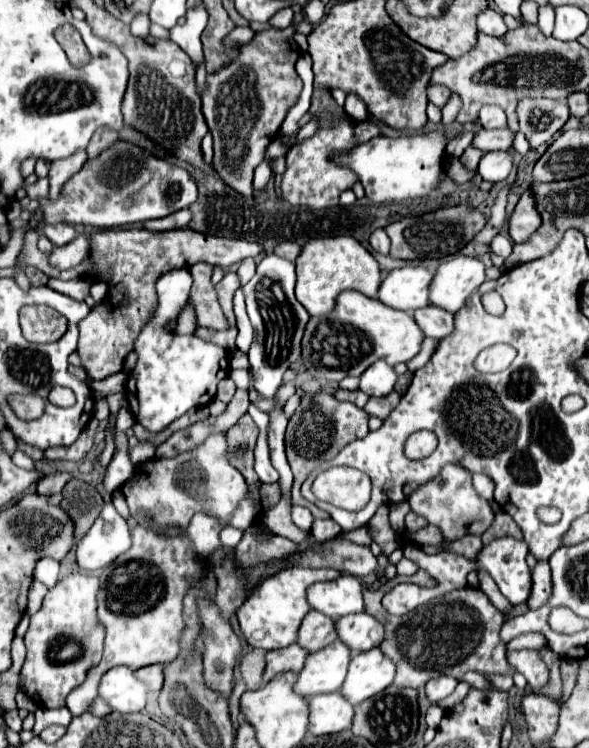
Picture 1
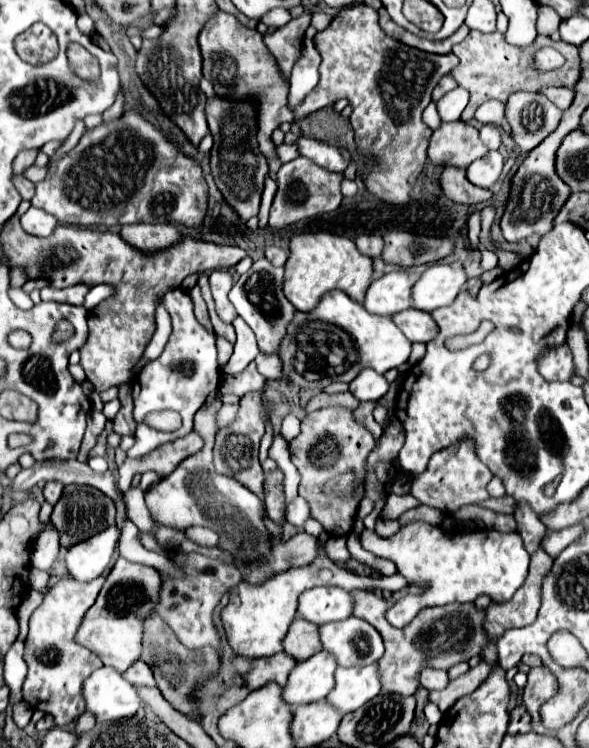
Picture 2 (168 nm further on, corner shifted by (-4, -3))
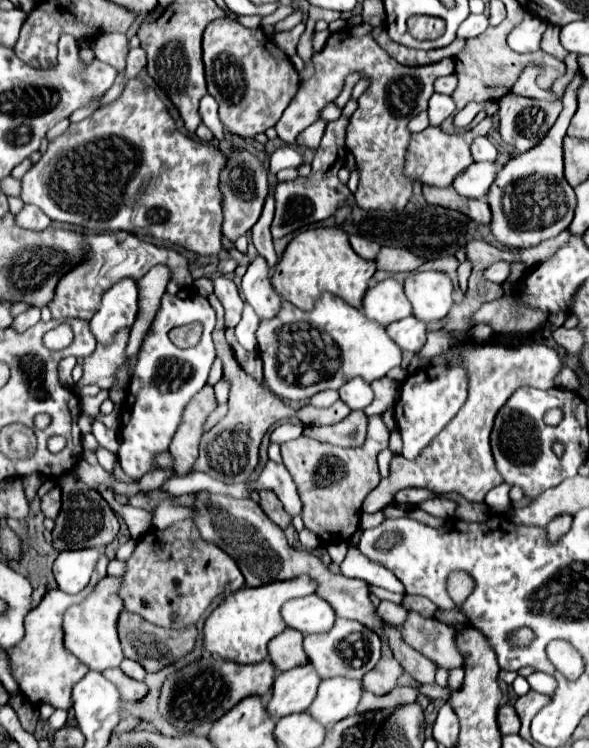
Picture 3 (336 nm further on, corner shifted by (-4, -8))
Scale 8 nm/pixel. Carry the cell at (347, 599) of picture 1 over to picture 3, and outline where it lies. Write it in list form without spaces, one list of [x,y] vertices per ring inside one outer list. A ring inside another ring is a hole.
[[[306,595],[306,597],[288,601],[284,605],[282,615],[284,615],[284,621],[288,627],[298,629],[304,635],[324,633],[336,621],[336,615],[334,615],[334,609],[330,607],[330,603],[318,595]]]

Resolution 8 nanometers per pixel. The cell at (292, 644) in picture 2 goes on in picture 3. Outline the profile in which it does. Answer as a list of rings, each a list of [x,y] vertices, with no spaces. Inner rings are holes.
[[[286,629],[276,639],[272,639],[272,643],[268,645],[268,653],[270,653],[270,661],[276,663],[278,671],[294,669],[308,663],[308,655],[302,647],[302,639],[304,635],[294,629]]]

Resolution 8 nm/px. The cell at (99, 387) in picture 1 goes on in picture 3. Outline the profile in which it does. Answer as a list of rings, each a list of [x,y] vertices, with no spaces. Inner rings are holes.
[[[101,390],[96,396],[87,396],[80,399],[80,407],[83,413],[96,417],[100,412],[101,404],[110,398],[108,390]]]

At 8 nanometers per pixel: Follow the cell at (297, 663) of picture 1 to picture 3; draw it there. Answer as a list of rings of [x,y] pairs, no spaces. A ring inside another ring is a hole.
[[[206,655],[204,659],[172,673],[166,679],[158,709],[174,727],[194,729],[200,723],[220,719],[226,711],[230,711],[244,697],[250,697],[250,695],[270,697],[276,675],[278,671],[274,663],[270,663],[268,659],[258,665],[240,665],[234,661],[216,661],[210,655]]]

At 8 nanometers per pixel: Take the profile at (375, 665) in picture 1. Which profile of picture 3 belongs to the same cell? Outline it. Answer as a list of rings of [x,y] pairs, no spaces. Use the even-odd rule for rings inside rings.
[[[348,677],[324,679],[318,687],[316,701],[308,709],[308,713],[326,727],[332,727],[340,719],[356,713],[362,693],[364,689],[360,679],[348,679]]]

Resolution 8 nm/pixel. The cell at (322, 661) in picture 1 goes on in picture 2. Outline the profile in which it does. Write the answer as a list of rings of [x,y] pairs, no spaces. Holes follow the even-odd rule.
[[[318,652],[312,658],[298,662],[288,676],[282,698],[288,706],[300,706],[324,700],[334,686],[334,670],[338,668],[336,658],[328,652]]]

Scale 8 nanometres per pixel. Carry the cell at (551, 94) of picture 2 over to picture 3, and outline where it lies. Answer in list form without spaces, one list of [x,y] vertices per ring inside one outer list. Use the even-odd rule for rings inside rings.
[[[526,67],[520,75],[520,79],[514,83],[512,93],[522,95],[522,97],[532,97],[532,99],[546,99],[546,101],[558,101],[558,95],[554,95],[552,91],[544,91],[538,87],[536,83],[538,77],[538,69],[536,67]]]

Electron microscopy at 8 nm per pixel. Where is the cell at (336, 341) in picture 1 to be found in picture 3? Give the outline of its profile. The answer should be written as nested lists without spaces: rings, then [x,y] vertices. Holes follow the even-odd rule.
[[[324,293],[316,301],[312,313],[300,311],[298,307],[292,307],[290,303],[284,301],[284,309],[280,309],[280,315],[276,315],[276,319],[268,319],[268,323],[260,323],[256,337],[258,337],[260,357],[264,361],[266,387],[282,399],[294,399],[294,401],[310,399],[320,391],[340,389],[352,377],[364,377],[372,383],[376,379],[386,377],[390,369],[402,363],[402,349],[388,337],[384,325],[368,319],[360,309],[328,293]]]

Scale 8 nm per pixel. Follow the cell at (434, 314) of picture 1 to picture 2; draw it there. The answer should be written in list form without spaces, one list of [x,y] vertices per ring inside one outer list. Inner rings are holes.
[[[408,308],[392,316],[392,320],[396,322],[396,326],[400,326],[410,342],[430,342],[436,336],[436,322],[428,312]]]

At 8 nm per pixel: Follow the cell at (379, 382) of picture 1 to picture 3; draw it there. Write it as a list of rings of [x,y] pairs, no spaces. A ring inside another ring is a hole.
[[[356,377],[356,379],[350,379],[348,383],[344,383],[344,387],[340,387],[340,399],[350,409],[364,409],[372,403],[374,391],[368,381]]]

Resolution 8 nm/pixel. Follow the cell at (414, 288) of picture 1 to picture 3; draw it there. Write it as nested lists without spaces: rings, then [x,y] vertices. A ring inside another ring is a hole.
[[[388,277],[366,291],[364,313],[368,319],[378,321],[380,325],[390,325],[392,321],[412,315],[412,305],[404,295],[402,283]]]

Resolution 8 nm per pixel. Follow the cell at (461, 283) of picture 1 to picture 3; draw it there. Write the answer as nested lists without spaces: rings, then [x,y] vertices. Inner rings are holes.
[[[422,271],[408,275],[404,291],[414,307],[414,315],[426,323],[440,321],[454,305],[452,281],[446,273],[440,271]]]

